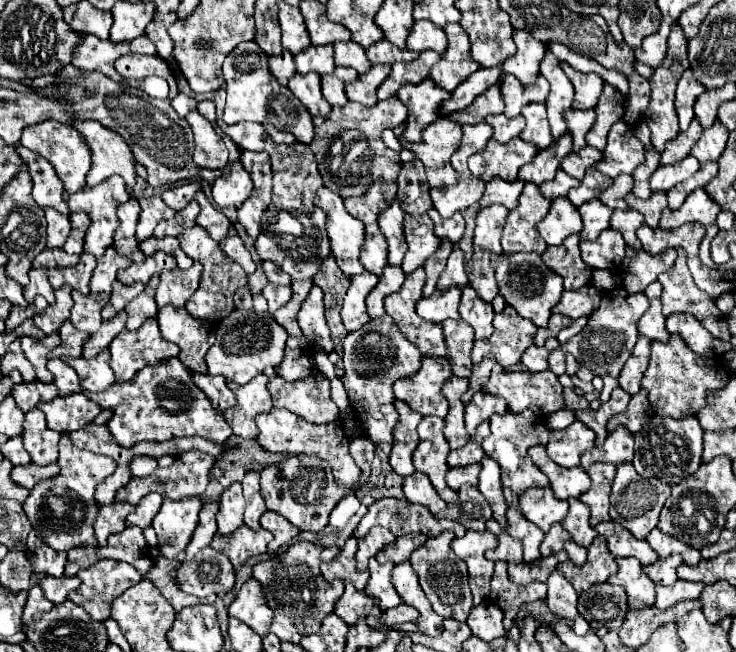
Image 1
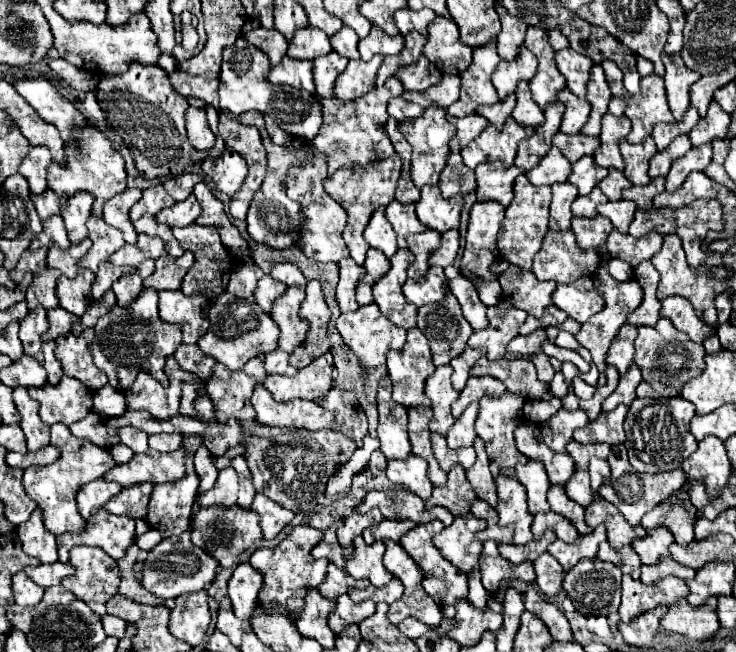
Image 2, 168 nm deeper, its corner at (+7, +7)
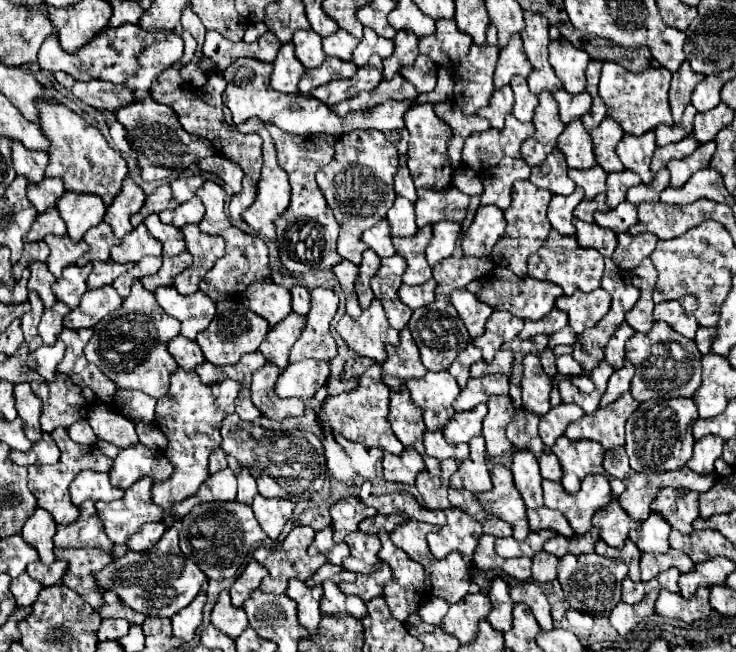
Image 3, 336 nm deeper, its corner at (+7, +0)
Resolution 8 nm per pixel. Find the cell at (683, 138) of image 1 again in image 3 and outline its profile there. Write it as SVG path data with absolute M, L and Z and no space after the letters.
M688 105L686 111L684 111L684 115L682 115L682 119L680 119L680 123L676 123L676 125L672 125L672 127L668 127L668 125L658 125L658 127L654 129L654 133L656 133L656 143L658 143L660 147L664 147L664 145L668 145L668 143L676 143L676 141L684 139L686 135L690 135L690 133L692 133L692 125L694 125L694 115L696 115L696 107Z

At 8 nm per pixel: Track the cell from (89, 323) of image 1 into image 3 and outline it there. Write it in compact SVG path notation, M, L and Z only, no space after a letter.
M86 263L84 267L78 267L78 265L64 267L62 277L56 279L52 285L56 299L66 303L70 309L74 309L86 291L86 277L90 271L92 271L92 263Z

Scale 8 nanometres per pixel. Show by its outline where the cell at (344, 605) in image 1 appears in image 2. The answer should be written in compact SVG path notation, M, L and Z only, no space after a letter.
M330 564L328 576L324 584L318 586L318 592L328 600L338 600L342 594L348 594L348 588L366 588L366 586L368 586L368 580L354 580L352 576L348 576L346 570L340 570L334 564Z

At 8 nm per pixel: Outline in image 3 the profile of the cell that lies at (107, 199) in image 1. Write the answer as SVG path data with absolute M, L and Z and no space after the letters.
M40 103L40 129L52 143L52 147L48 147L50 163L46 167L46 175L60 177L68 191L100 195L108 207L120 193L122 179L128 175L128 167L122 155L106 143L96 127L88 125L80 115L60 103Z

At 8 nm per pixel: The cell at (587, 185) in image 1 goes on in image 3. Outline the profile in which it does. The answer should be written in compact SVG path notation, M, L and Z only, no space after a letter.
M598 165L592 169L570 169L570 179L586 191L586 199L606 191L606 173Z

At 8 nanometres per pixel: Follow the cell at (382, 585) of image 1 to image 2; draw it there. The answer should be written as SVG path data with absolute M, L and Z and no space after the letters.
M356 536L354 554L346 562L346 572L356 580L366 578L372 582L372 586L382 588L384 584L388 584L388 580L392 580L392 576L386 572L382 564L382 556L384 556L382 542L374 542L372 546L368 546L362 540L362 536Z

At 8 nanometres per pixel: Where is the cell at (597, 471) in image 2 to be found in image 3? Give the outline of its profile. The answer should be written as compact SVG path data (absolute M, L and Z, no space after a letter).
M610 501L604 509L596 511L596 515L592 517L592 525L600 531L600 539L604 539L610 547L622 547L628 531L632 527L638 527L638 523L628 517L618 501Z

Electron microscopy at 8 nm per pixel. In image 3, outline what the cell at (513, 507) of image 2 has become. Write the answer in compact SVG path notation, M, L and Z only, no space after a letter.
M494 465L490 469L490 477L492 477L492 491L484 495L476 495L480 507L484 507L484 511L488 511L490 515L498 515L498 519L510 523L514 529L512 537L524 541L530 533L528 517L526 517L524 501L520 499L514 487L512 471L504 465Z

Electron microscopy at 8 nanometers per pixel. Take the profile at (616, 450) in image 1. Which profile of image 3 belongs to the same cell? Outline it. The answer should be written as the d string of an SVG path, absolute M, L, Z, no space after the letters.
M626 391L620 399L610 403L606 409L600 407L592 415L582 415L576 423L566 427L568 439L592 439L598 441L604 449L624 445L624 425L626 419L638 409L640 403L632 399L632 393Z

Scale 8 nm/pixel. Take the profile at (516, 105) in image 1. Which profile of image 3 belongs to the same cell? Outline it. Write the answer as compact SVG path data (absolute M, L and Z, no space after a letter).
M516 33L508 41L508 45L500 51L500 59L498 59L496 73L494 73L494 87L498 89L498 87L508 85L514 75L528 77L530 71L532 71L532 65L530 65L530 61L524 55L520 33Z

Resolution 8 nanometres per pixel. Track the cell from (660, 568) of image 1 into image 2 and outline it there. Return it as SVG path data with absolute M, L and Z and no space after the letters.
M654 528L646 534L646 538L636 540L632 544L632 548L636 550L636 554L640 556L642 564L658 564L664 556L670 556L668 548L674 542L674 536L670 534L670 530L666 528Z

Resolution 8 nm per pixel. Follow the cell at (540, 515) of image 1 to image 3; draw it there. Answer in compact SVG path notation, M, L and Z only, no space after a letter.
M518 449L514 453L512 461L512 473L514 473L514 485L520 491L526 507L542 507L542 477L538 469L536 457L528 449Z

